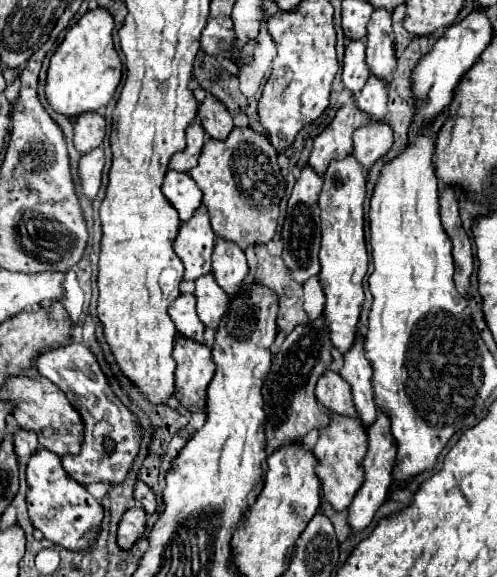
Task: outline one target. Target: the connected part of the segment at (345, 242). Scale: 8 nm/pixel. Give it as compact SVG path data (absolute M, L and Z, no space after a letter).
M348 155L342 161L332 161L324 175L324 187L318 199L322 217L322 249L320 249L320 283L326 295L324 321L328 321L328 331L332 345L344 355L356 339L356 323L360 319L360 309L364 301L362 281L368 269L368 251L364 241L364 197L366 179L360 163Z

